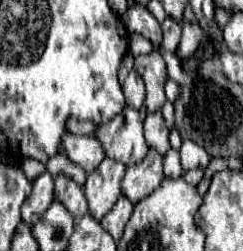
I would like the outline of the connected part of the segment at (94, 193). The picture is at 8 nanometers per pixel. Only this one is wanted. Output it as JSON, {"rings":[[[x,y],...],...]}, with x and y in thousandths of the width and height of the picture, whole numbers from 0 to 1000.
{"rings":[[[432,629],[350,725],[350,789],[366,805],[366,853],[391,876],[416,876],[498,781],[498,717],[514,661],[465,629]]]}

